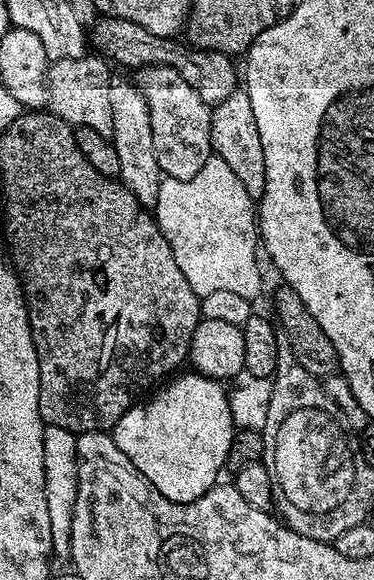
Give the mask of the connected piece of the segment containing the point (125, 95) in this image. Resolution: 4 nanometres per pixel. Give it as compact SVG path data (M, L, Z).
M113 81L110 85L110 112L114 116L111 140L114 152L118 152L119 181L134 192L138 204L145 208L155 207L162 175L154 148L154 128L150 128L150 108L142 92L131 81Z

